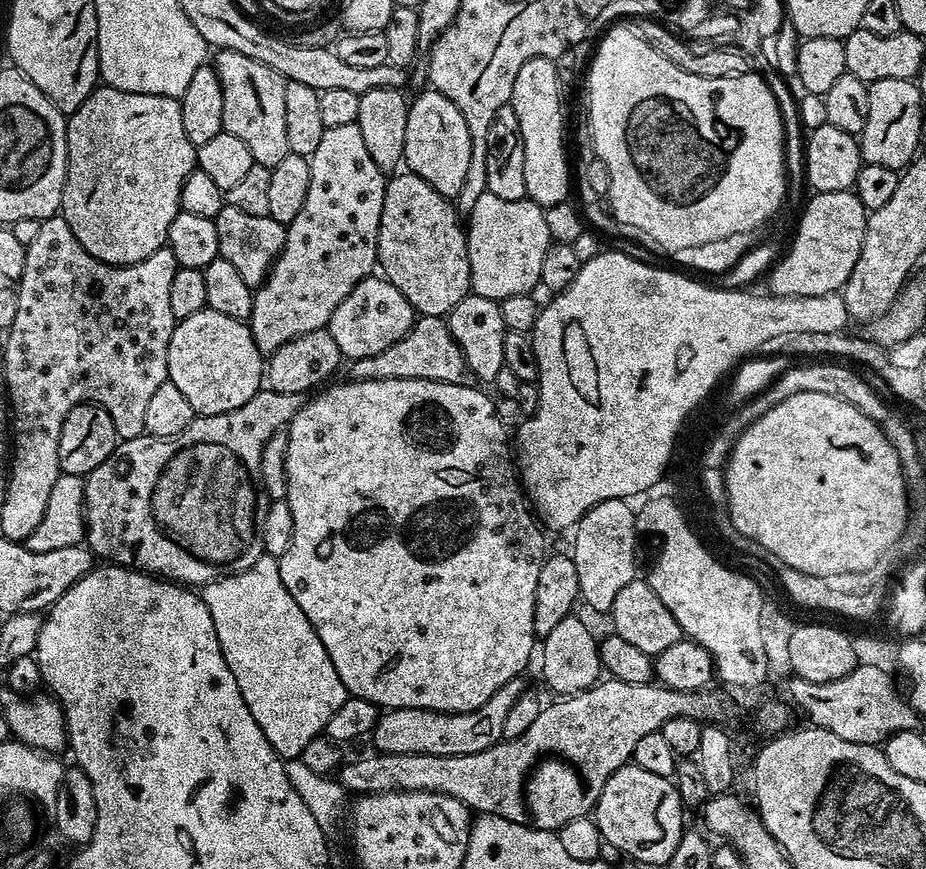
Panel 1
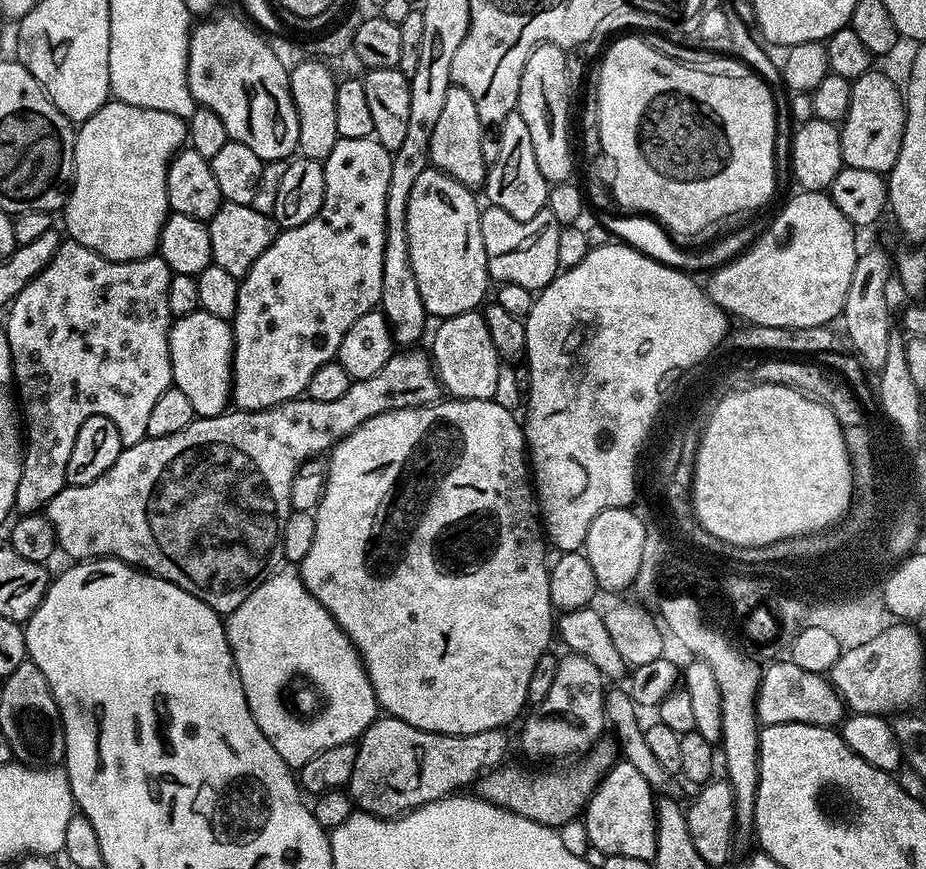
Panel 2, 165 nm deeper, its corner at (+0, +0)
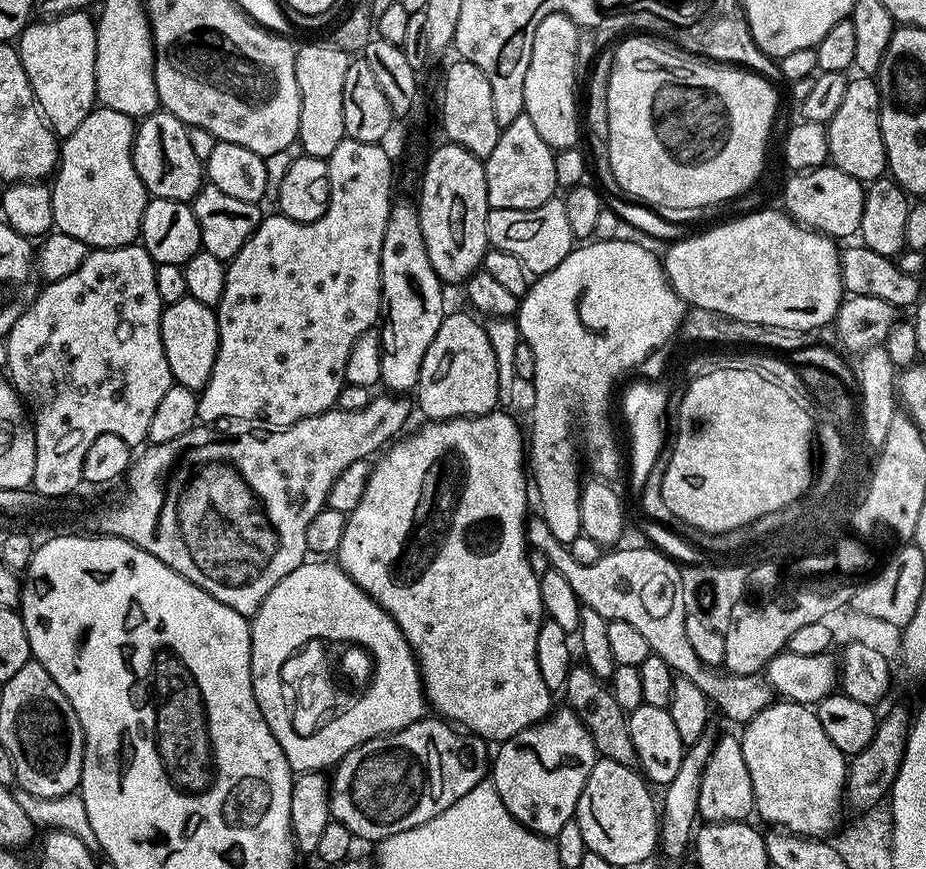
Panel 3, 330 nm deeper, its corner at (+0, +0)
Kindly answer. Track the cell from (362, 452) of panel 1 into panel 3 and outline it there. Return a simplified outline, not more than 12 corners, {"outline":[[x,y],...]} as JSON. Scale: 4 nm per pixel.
{"outline":[[428,422],[371,465],[338,567],[431,711],[539,724],[526,440]]}

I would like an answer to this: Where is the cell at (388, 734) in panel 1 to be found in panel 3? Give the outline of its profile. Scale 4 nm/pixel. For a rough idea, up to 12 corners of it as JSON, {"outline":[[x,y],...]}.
{"outline":[[423,718],[361,742],[335,823],[379,842],[490,772],[489,745]]}

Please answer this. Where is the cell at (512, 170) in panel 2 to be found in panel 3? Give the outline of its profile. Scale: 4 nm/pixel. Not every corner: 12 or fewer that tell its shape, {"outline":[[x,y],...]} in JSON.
{"outline":[[517,114],[484,160],[489,209],[558,188],[556,152]]}

